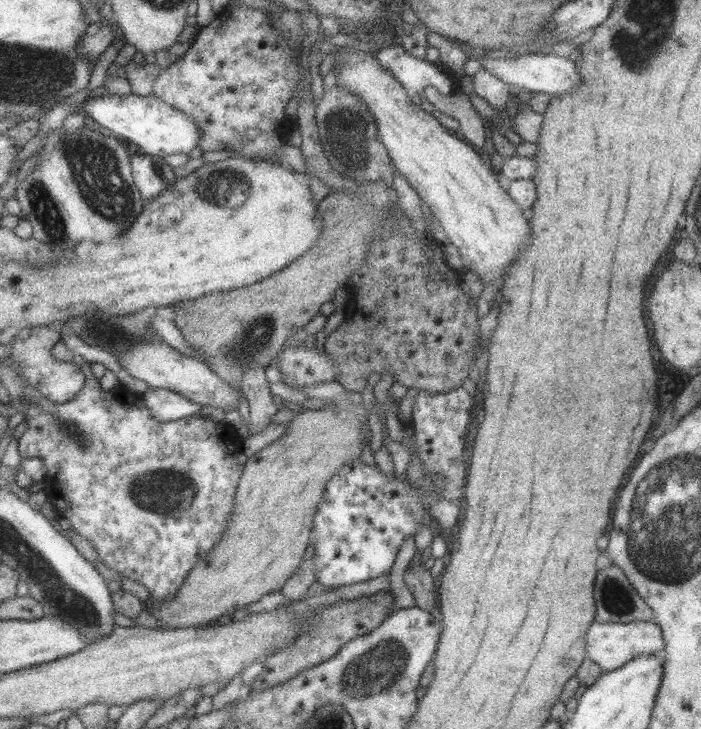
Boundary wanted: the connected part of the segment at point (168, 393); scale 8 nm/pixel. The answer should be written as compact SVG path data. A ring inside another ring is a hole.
M149 387L141 398L145 408L153 416L153 420L177 420L201 413L199 404L190 402L171 390Z

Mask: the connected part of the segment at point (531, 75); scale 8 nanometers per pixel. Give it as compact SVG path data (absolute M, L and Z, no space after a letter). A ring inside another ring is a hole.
M551 52L527 54L518 53L516 58L496 58L491 59L483 56L480 59L481 67L486 69L491 75L505 82L510 89L517 87L527 90L527 92L545 92L548 95L561 94L561 92L571 92L581 84L581 75L575 69L573 58L564 58Z

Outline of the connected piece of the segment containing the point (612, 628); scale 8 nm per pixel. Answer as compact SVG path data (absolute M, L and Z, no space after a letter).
M633 620L631 622L599 622L593 621L585 633L585 652L603 672L623 666L628 660L639 655L647 655L664 648L664 640L658 624L649 620Z

